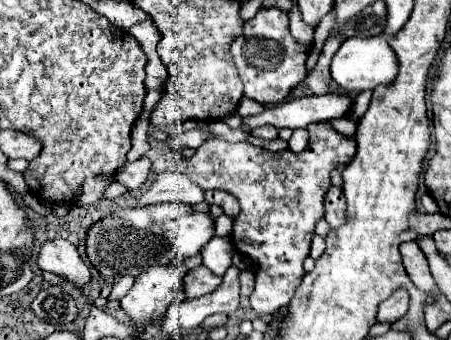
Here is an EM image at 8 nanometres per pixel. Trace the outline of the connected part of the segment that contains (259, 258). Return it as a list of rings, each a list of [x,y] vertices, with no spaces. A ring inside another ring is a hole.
[[[198,120],[196,128],[202,134],[208,134],[208,140],[192,158],[178,162],[178,170],[200,184],[200,188],[224,190],[240,202],[242,210],[234,218],[232,242],[242,256],[258,266],[256,288],[250,294],[250,308],[260,318],[274,316],[280,308],[290,304],[304,276],[302,264],[310,254],[314,226],[324,216],[324,192],[330,188],[330,170],[352,160],[356,142],[334,132],[328,122],[312,124],[312,128],[308,128],[310,142],[300,154],[290,150],[260,150],[250,142],[226,142],[212,136],[208,122]]]

